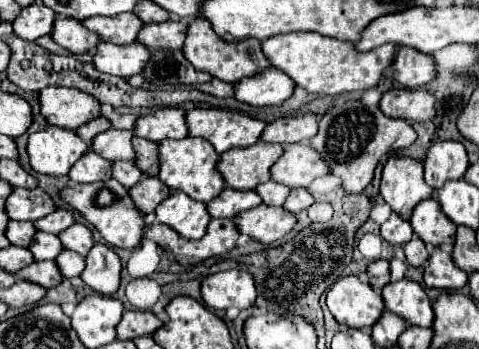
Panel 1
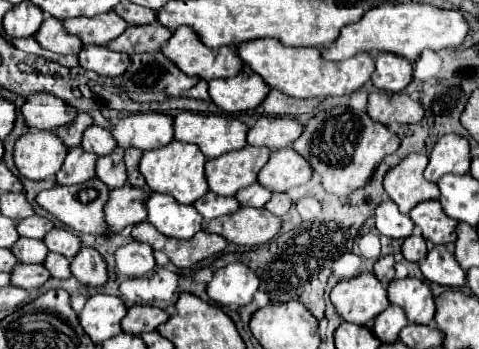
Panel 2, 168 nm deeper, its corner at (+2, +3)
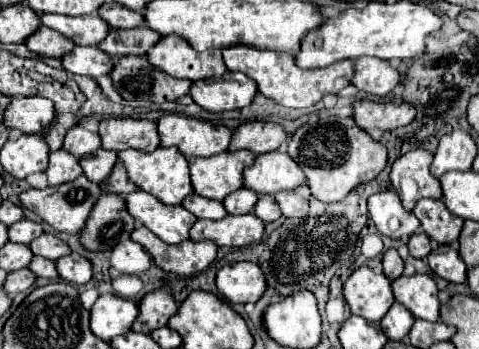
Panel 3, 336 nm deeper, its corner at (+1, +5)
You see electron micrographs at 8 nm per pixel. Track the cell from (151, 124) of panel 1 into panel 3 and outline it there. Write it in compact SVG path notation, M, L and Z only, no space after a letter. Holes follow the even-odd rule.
M111 117L99 123L101 147L111 151L123 149L139 149L151 153L159 147L157 125L147 119L131 119L131 117Z

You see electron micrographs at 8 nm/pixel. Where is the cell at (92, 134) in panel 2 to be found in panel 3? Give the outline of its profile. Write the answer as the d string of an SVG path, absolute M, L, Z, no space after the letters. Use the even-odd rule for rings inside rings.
M73 125L63 139L63 149L75 157L95 153L95 149L99 149L99 135L83 129L81 125Z

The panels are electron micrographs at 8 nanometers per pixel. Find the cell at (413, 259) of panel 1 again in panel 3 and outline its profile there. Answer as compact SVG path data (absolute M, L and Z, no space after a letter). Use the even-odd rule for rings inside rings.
M415 233L409 239L407 247L409 247L409 253L413 257L419 257L419 259L423 259L423 257L427 257L431 253L431 241L429 241L429 237L425 233Z

